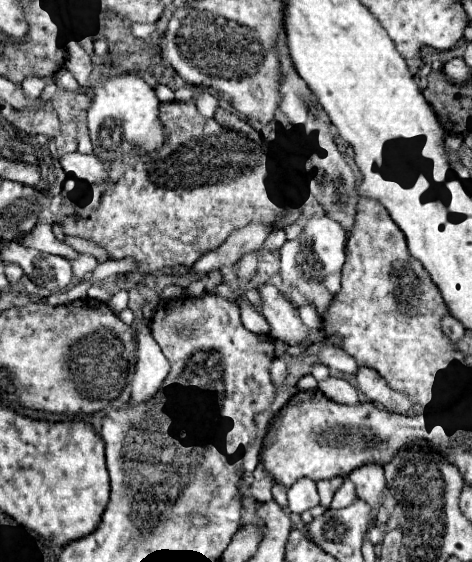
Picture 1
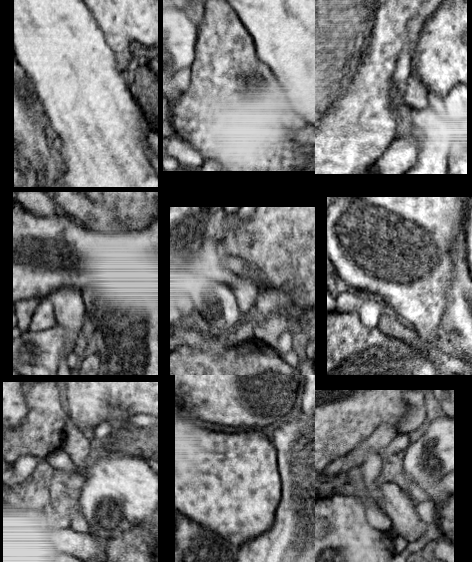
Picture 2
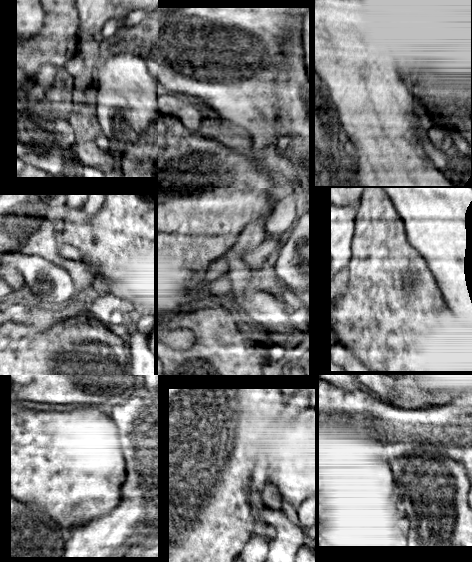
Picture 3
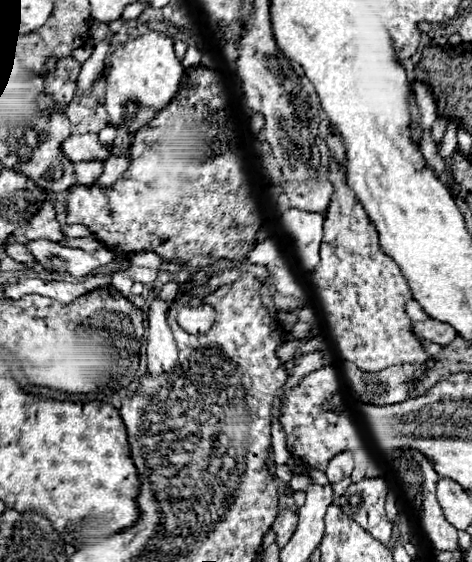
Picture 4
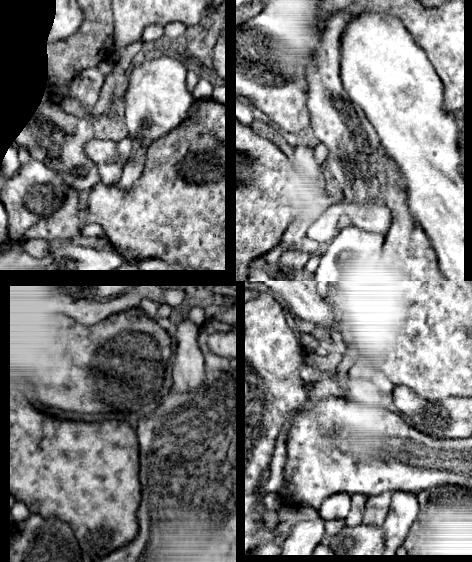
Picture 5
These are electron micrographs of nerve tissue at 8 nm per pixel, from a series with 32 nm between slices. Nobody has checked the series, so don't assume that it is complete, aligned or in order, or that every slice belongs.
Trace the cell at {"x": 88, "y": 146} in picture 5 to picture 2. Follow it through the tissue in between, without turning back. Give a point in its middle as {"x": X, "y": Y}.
{"x": 82, "y": 546}

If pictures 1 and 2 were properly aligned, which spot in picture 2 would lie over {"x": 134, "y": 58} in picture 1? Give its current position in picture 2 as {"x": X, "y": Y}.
{"x": 138, "y": 444}

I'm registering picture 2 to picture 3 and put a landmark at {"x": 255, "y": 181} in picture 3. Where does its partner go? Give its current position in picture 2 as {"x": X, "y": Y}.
{"x": 419, "y": 370}

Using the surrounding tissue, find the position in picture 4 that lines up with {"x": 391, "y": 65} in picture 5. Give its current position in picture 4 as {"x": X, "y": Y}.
{"x": 331, "y": 17}

